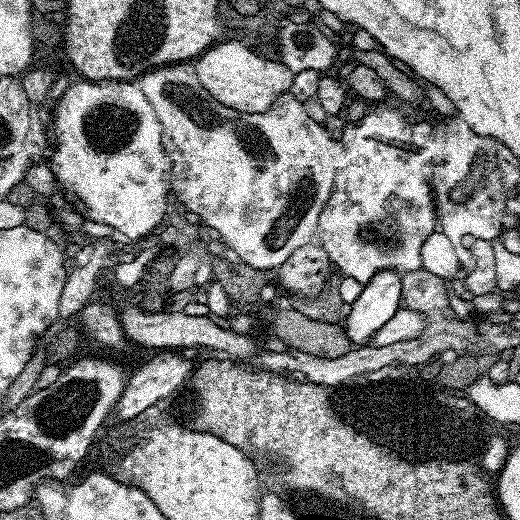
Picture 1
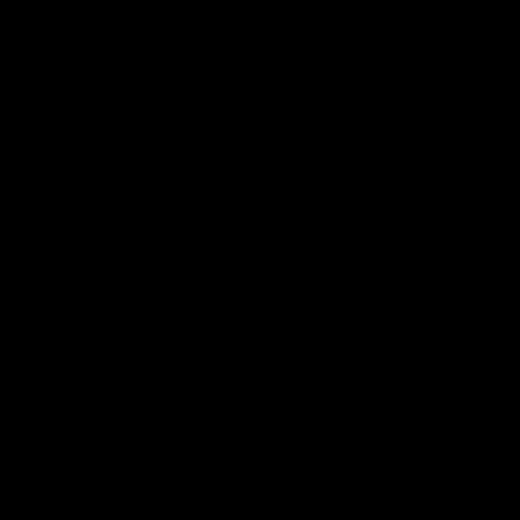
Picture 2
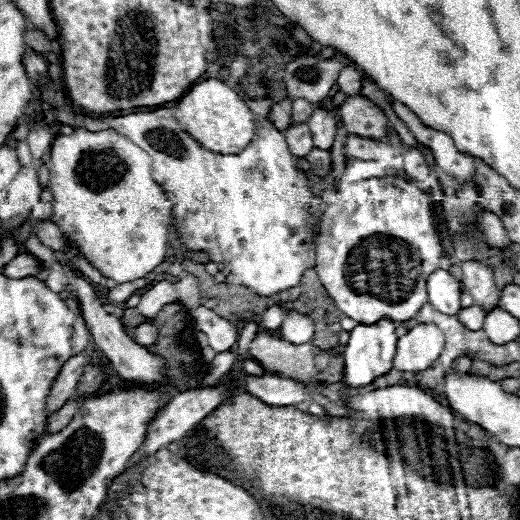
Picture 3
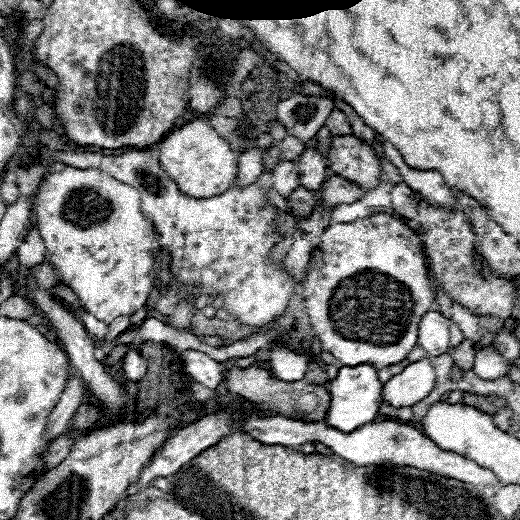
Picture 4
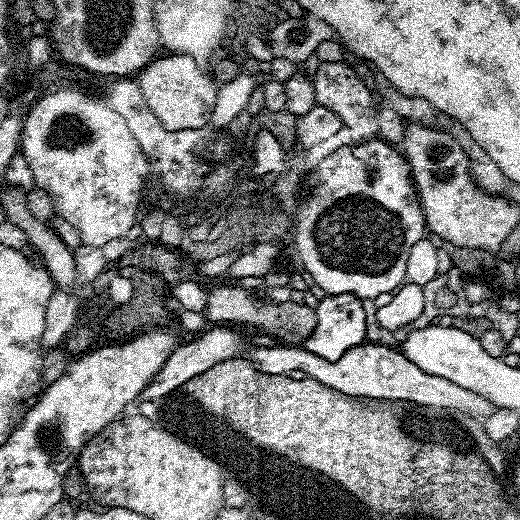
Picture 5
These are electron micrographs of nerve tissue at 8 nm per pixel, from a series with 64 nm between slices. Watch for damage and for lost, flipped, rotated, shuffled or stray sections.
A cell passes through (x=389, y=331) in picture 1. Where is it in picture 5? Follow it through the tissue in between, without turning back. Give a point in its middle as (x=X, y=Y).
(x=406, y=308)

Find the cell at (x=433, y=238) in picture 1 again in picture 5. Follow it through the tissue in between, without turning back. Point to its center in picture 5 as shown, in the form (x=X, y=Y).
(x=423, y=268)

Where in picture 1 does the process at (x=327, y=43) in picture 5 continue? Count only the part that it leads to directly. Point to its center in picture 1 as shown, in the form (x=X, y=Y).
(x=364, y=42)

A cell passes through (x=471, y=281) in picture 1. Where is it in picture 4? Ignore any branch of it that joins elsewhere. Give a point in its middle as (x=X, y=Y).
(x=468, y=322)

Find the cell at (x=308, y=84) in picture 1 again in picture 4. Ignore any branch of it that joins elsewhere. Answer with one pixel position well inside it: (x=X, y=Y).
(x=292, y=148)

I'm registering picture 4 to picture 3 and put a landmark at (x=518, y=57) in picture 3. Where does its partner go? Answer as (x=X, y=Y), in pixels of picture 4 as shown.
(x=505, y=96)

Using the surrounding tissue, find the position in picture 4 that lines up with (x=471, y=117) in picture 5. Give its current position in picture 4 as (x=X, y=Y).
(x=484, y=189)

